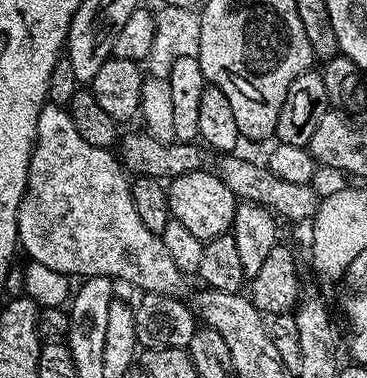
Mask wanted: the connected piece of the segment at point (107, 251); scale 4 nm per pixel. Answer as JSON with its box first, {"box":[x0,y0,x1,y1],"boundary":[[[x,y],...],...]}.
{"box":[18,105,184,296],"boundary":[[[45,105],[38,113],[36,143],[32,146],[28,187],[18,209],[18,243],[31,262],[58,269],[69,277],[106,275],[113,281],[121,279],[132,287],[141,287],[144,293],[183,296],[184,272],[174,265],[174,260],[159,235],[150,233],[138,217],[132,200],[129,176],[119,158],[109,148],[89,145],[74,129],[74,121],[67,110],[55,105]]]}

